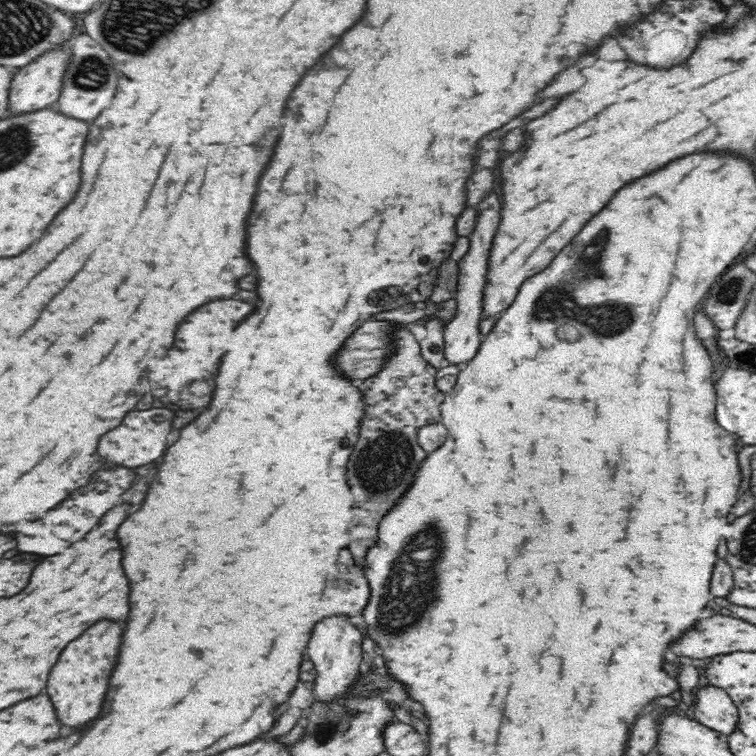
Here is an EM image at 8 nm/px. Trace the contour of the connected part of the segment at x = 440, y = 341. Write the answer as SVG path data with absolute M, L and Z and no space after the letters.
M428 317L426 326L419 334L419 343L424 360L428 360L436 370L442 370L444 362L444 329L446 324L435 317Z

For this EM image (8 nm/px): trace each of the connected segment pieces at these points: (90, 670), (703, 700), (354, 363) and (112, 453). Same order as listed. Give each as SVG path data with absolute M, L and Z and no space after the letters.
M102 620L100 624L94 624L94 628L86 630L84 636L80 636L78 640L70 642L64 648L62 656L58 658L58 664L50 672L46 686L46 694L50 696L56 716L62 724L70 728L82 728L100 716L108 692L110 674L118 660L120 642L122 642L120 624Z
M716 686L698 687L694 707L695 720L724 735L732 735L738 728L740 715L729 694Z
M366 320L338 350L334 366L348 380L364 380L382 368L392 350L388 322Z
M166 408L130 412L130 416L126 416L118 428L114 428L106 436L102 436L100 446L98 446L100 456L110 464L125 466L126 468L138 468L138 466L144 466L148 462L154 462L156 458L164 456L166 436L172 430L174 416L176 414L166 410Z

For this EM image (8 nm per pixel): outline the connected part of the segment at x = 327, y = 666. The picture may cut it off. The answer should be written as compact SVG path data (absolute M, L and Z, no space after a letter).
M328 616L314 626L305 654L315 665L317 672L311 684L314 701L329 703L347 693L362 666L362 640L362 632L354 624L350 624L348 616Z

